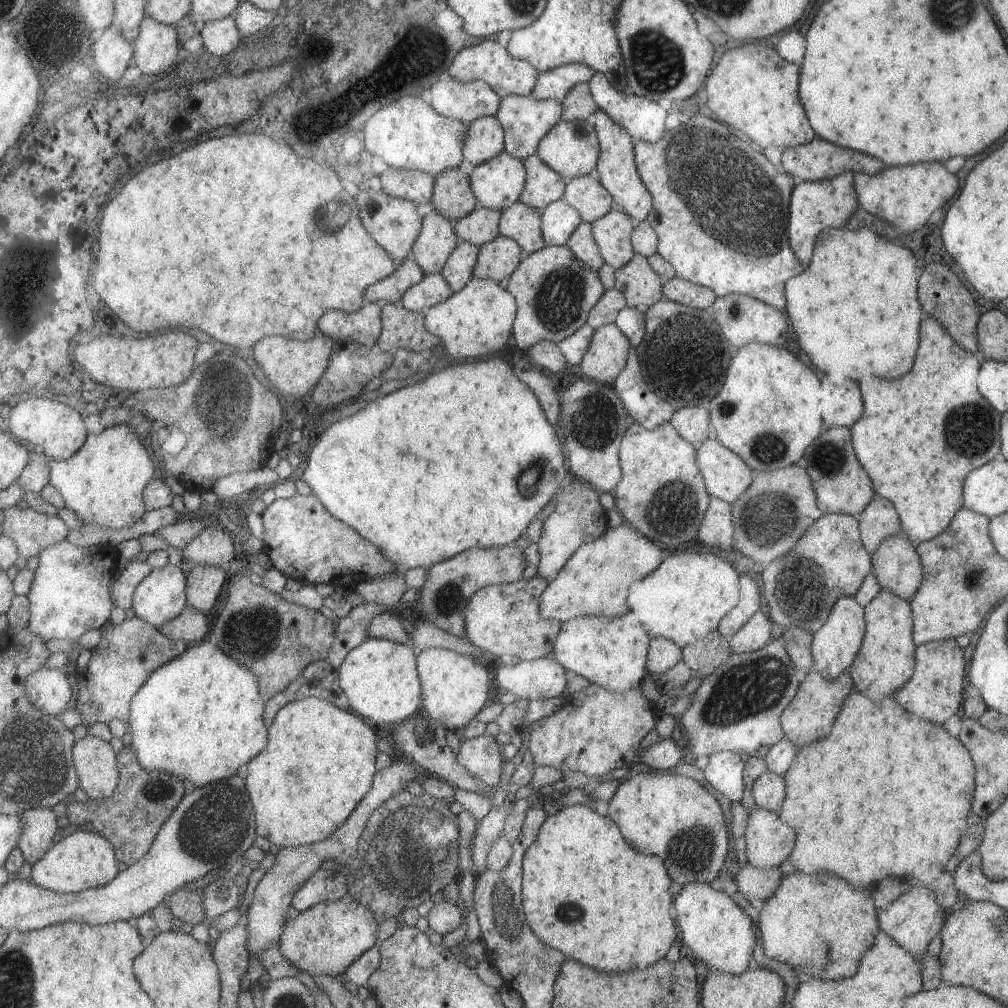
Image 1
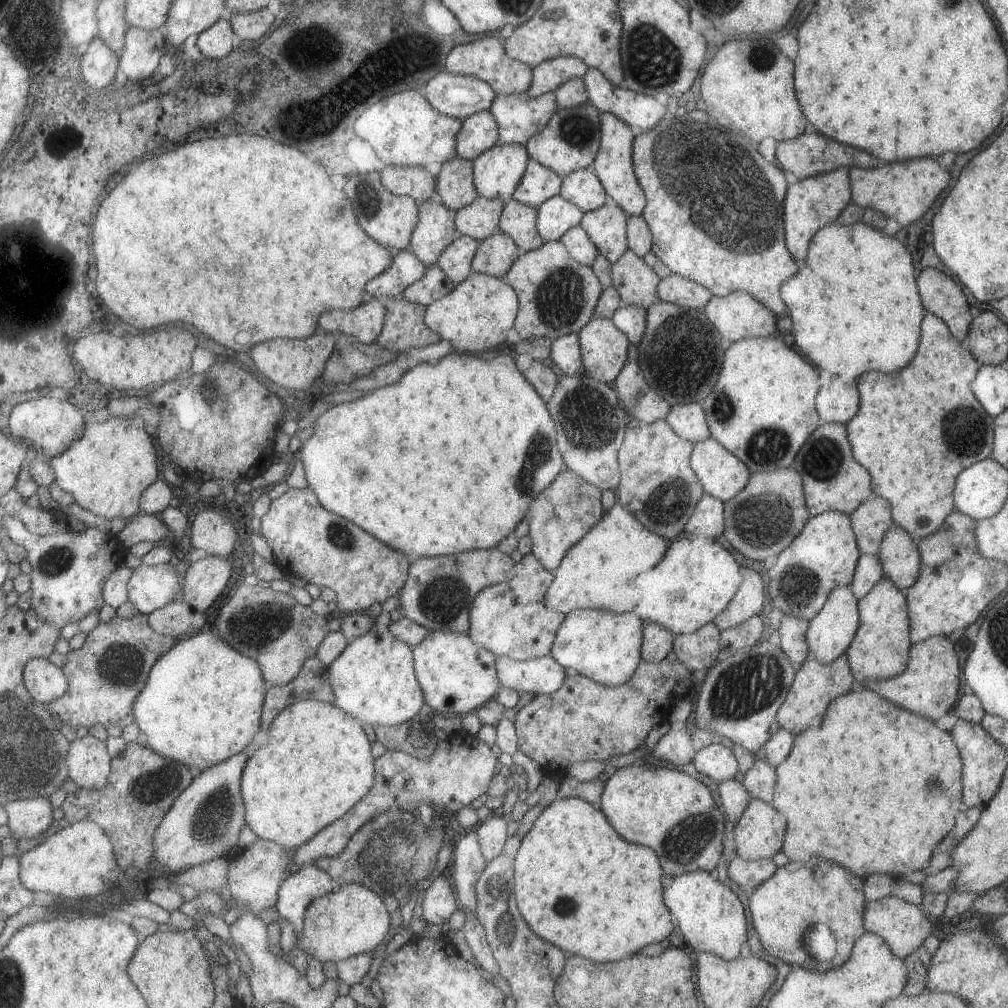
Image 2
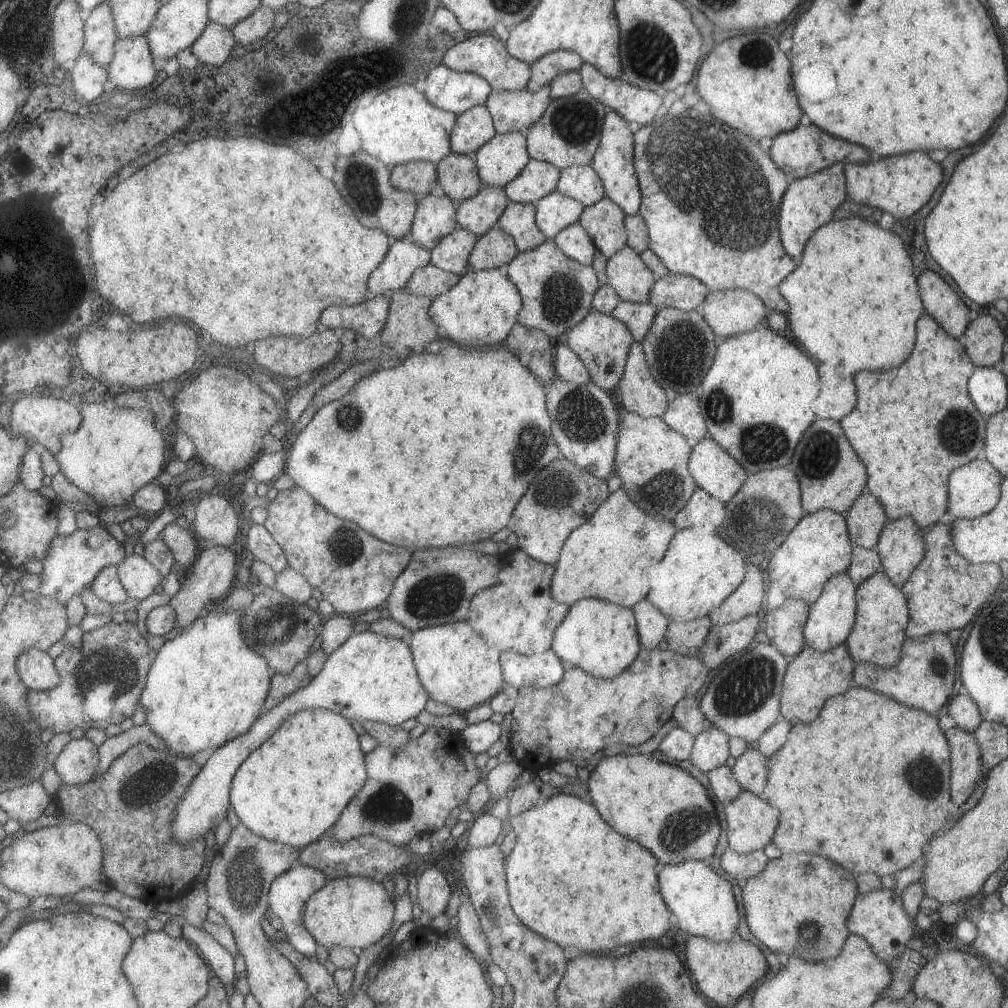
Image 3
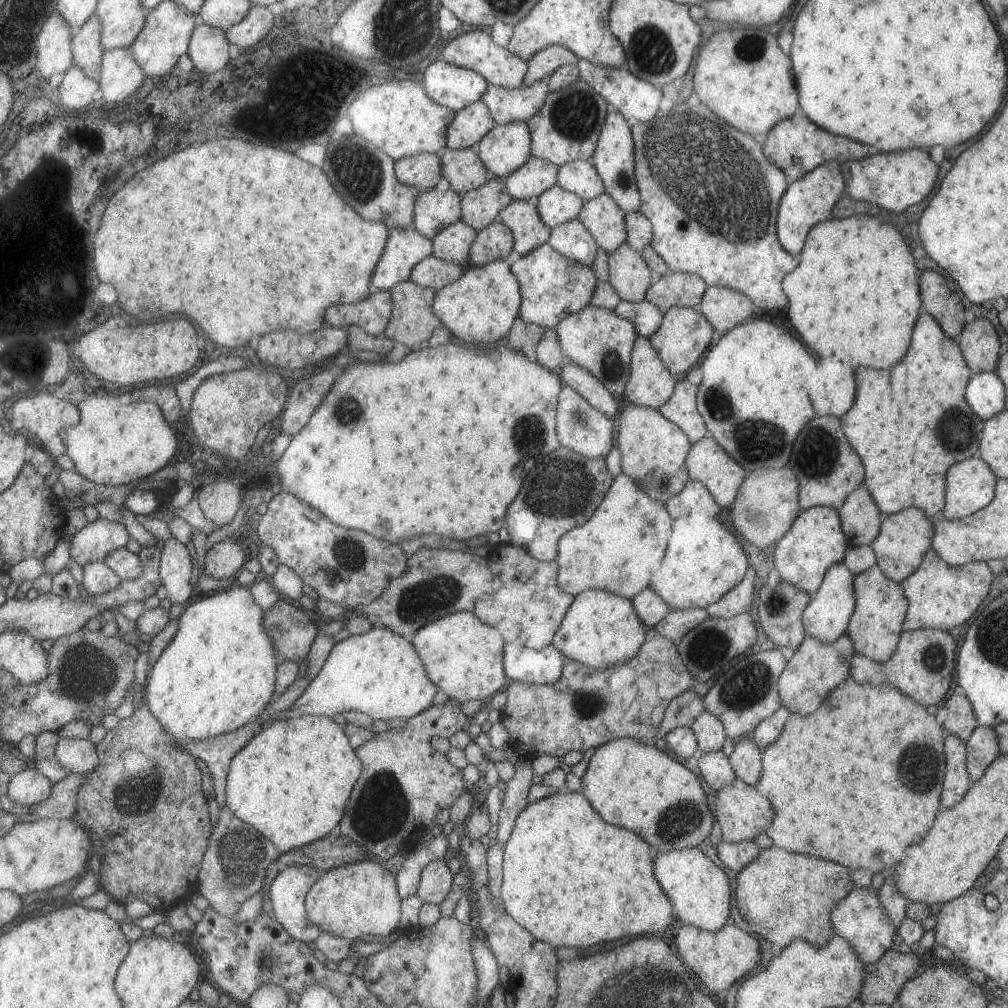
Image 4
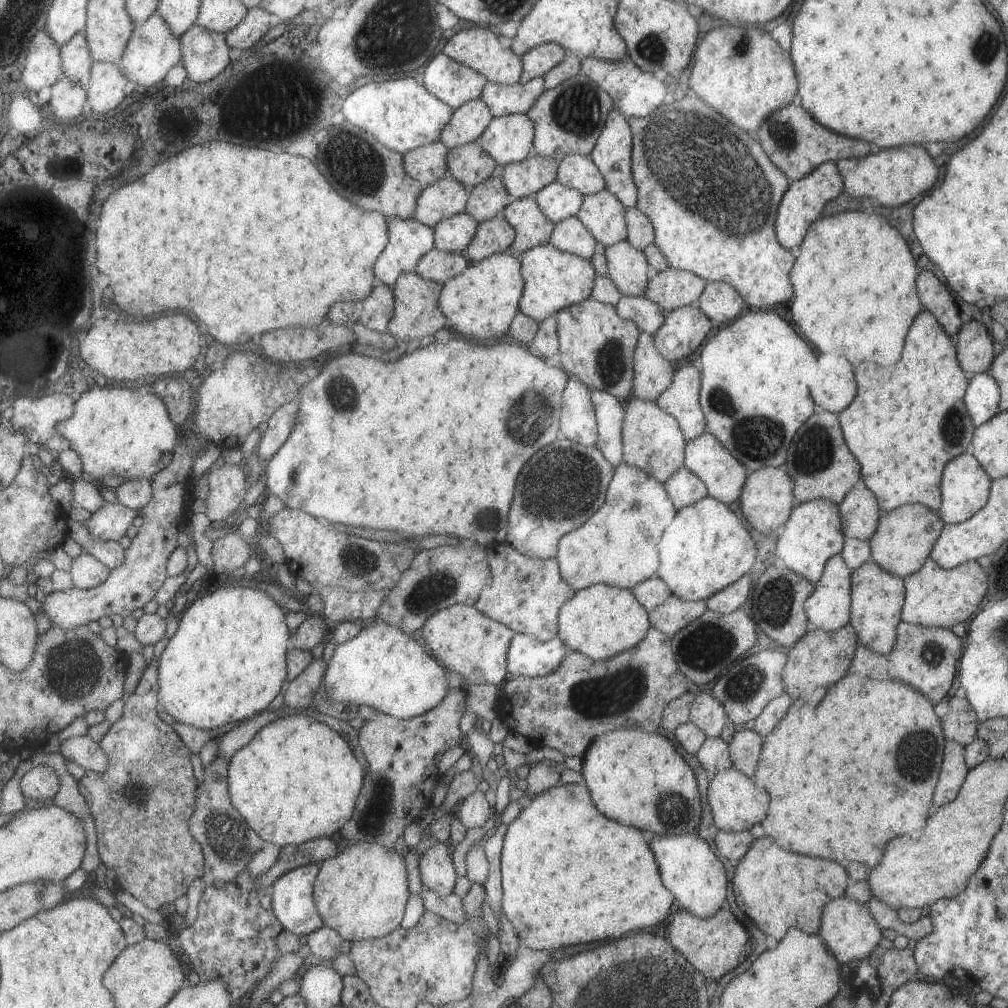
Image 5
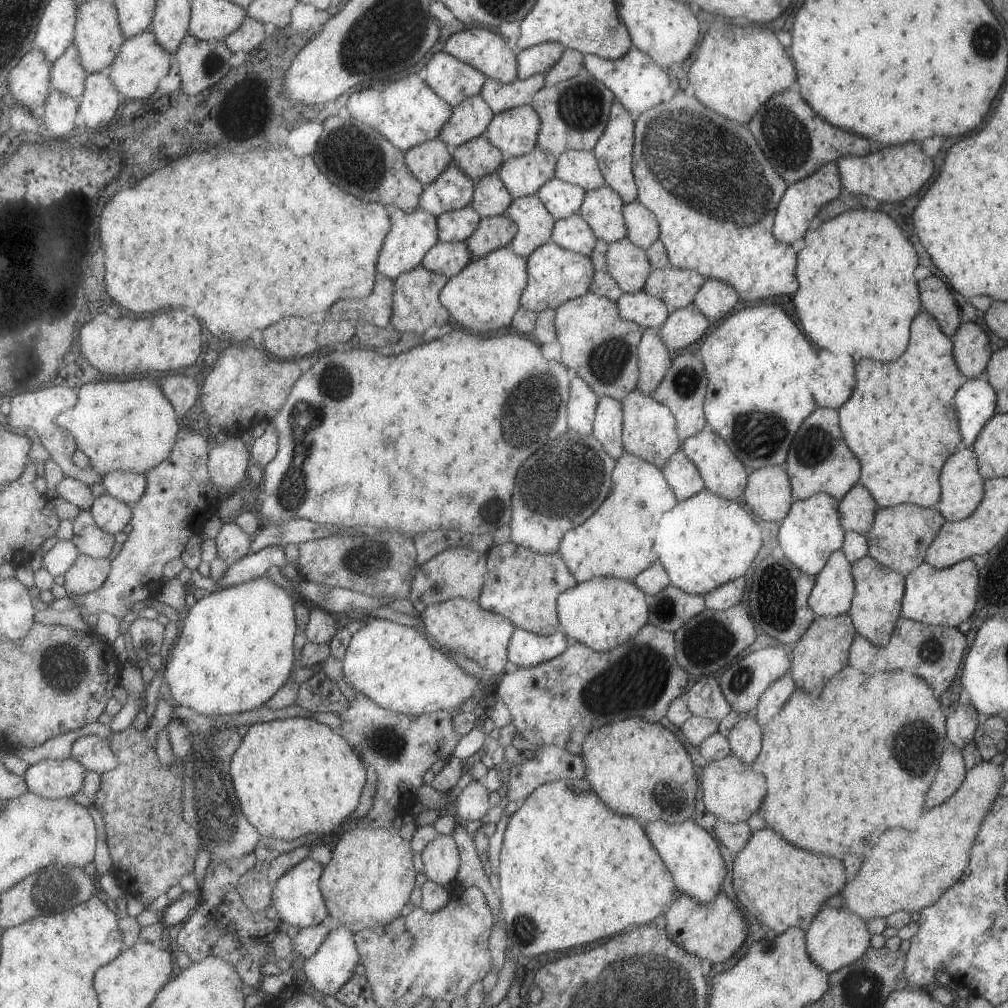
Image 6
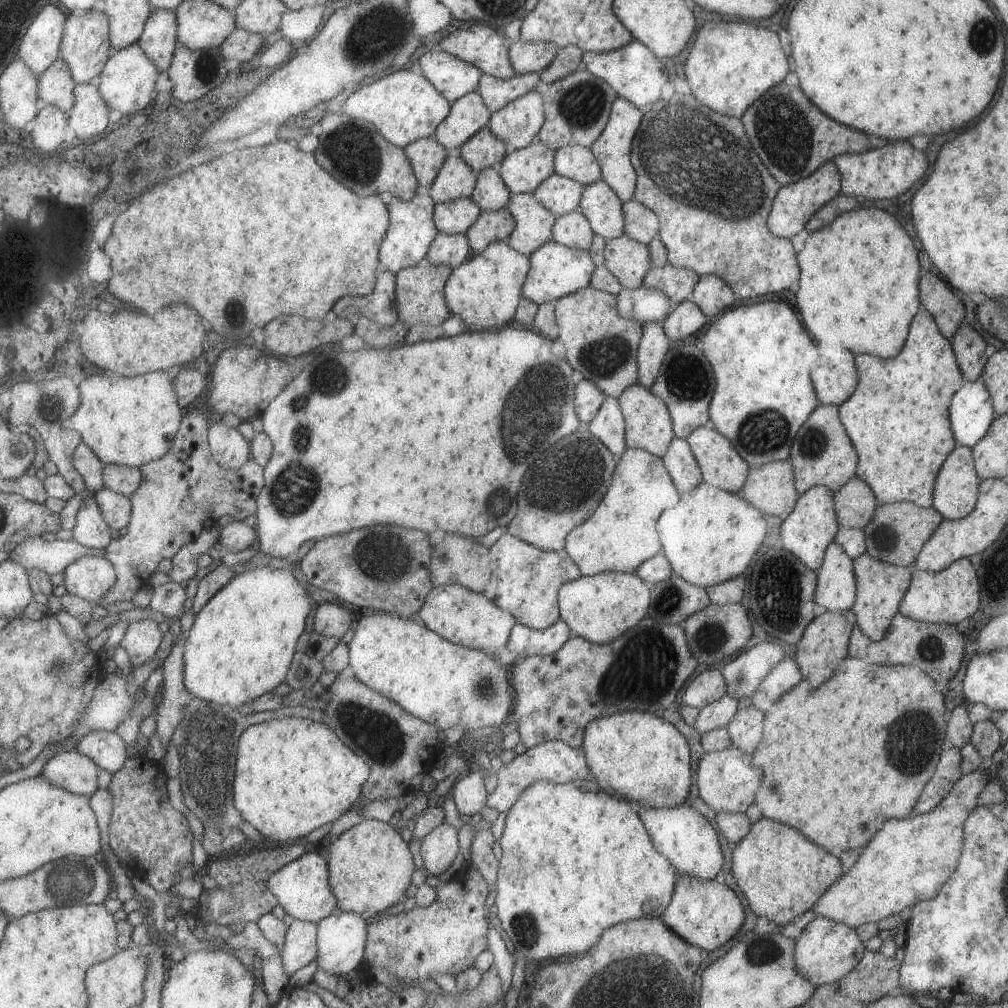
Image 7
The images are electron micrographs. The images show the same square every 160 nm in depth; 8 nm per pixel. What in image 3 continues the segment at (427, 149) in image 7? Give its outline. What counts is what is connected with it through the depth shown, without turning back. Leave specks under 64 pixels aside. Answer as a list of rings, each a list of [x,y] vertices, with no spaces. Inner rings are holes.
[[[409,161],[390,168],[390,185],[415,196],[429,195],[437,182],[436,167],[429,161]]]

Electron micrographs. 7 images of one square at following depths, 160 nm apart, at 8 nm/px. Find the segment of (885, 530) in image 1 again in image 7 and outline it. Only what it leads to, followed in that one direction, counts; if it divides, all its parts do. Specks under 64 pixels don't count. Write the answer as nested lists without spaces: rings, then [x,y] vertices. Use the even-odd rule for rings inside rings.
[[[853,476],[834,493],[833,508],[838,527],[862,530],[878,503],[869,486]]]

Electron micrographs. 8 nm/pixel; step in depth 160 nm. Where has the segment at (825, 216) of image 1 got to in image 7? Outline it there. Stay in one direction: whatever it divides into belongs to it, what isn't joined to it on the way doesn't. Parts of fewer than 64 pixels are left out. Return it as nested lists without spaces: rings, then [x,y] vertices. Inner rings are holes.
[[[825,161],[809,176],[803,177],[801,180],[785,186],[780,185],[766,220],[769,232],[773,236],[783,237],[784,239],[795,236],[797,232],[804,228],[812,214],[815,214],[826,202],[839,194],[841,194],[840,174],[833,161]]]

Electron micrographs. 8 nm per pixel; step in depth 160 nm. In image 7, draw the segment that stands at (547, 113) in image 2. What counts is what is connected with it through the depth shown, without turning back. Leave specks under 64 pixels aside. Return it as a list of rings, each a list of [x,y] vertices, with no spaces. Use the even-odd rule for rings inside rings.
[[[538,72],[514,73],[508,79],[498,79],[488,74],[482,74],[478,80],[476,92],[481,95],[485,106],[493,113],[503,108],[508,102],[533,91],[539,81]]]

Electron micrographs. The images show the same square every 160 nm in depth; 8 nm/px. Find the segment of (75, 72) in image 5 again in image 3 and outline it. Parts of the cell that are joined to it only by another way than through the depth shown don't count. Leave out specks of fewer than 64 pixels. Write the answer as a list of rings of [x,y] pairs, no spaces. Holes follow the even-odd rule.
[[[112,2],[101,3],[87,20],[87,46],[85,50],[91,53],[96,63],[109,68],[113,62],[114,42],[116,32],[113,22]]]

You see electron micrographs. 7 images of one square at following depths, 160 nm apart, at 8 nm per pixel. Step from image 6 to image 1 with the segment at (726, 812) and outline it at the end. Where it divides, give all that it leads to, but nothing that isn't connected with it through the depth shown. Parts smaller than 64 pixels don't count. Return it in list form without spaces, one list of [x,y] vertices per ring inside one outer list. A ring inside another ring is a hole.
[[[756,806],[748,812],[744,841],[747,863],[758,869],[778,867],[792,851],[795,831],[777,813]]]

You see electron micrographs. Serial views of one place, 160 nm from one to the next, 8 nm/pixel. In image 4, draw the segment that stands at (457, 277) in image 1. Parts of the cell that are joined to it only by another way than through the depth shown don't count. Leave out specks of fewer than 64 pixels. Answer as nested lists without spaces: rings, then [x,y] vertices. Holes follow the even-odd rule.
[[[458,220],[432,238],[432,256],[454,264],[465,264],[475,237],[476,230]]]

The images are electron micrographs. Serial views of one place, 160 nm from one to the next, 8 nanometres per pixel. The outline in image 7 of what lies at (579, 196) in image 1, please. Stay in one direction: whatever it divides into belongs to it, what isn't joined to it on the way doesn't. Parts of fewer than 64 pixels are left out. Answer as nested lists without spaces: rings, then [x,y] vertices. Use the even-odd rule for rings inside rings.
[[[565,145],[554,151],[554,173],[590,185],[601,178],[600,166],[591,149]]]

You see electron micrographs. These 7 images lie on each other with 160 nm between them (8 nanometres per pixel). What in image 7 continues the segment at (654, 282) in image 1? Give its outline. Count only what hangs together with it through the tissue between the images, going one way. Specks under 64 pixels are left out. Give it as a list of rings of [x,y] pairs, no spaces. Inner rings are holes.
[[[625,234],[605,240],[603,257],[604,268],[613,274],[622,288],[640,288],[651,266],[646,246]]]

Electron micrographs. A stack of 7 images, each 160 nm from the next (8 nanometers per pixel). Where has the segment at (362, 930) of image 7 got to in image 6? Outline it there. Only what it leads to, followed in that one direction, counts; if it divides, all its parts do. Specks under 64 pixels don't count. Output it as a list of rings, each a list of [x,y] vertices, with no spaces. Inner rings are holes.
[[[331,924],[331,930],[322,940],[320,947],[302,962],[300,968],[313,990],[318,990],[323,996],[334,996],[337,989],[349,980],[357,963],[358,952],[353,942],[353,934],[341,925]]]

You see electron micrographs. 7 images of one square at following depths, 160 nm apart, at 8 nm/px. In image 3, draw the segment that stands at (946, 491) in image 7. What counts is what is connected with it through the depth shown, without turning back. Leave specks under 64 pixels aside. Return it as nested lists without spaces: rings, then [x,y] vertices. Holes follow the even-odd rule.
[[[982,457],[955,468],[948,477],[946,515],[954,519],[973,520],[991,512],[993,506],[999,501],[1001,482],[1001,474]]]

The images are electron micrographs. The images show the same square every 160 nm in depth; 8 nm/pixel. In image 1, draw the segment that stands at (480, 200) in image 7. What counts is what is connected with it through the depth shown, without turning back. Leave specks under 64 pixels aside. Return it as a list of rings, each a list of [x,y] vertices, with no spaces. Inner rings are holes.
[[[477,205],[469,214],[453,221],[453,230],[459,242],[467,241],[479,248],[499,235],[500,216],[501,212],[498,210]]]

